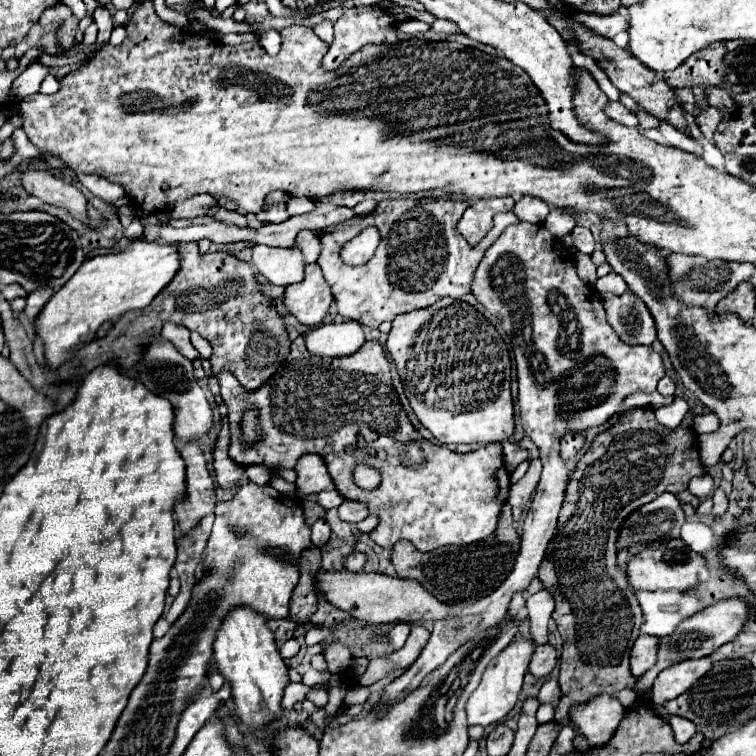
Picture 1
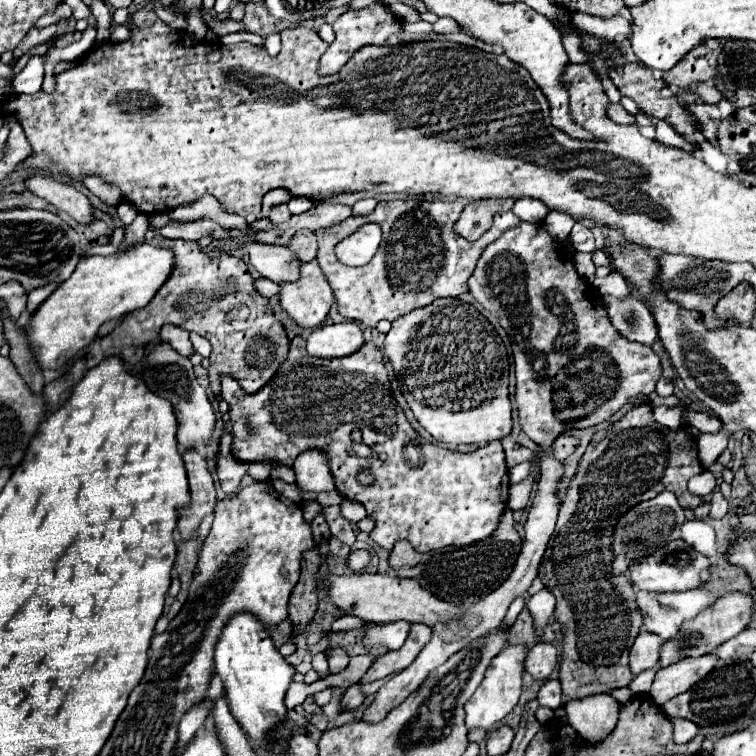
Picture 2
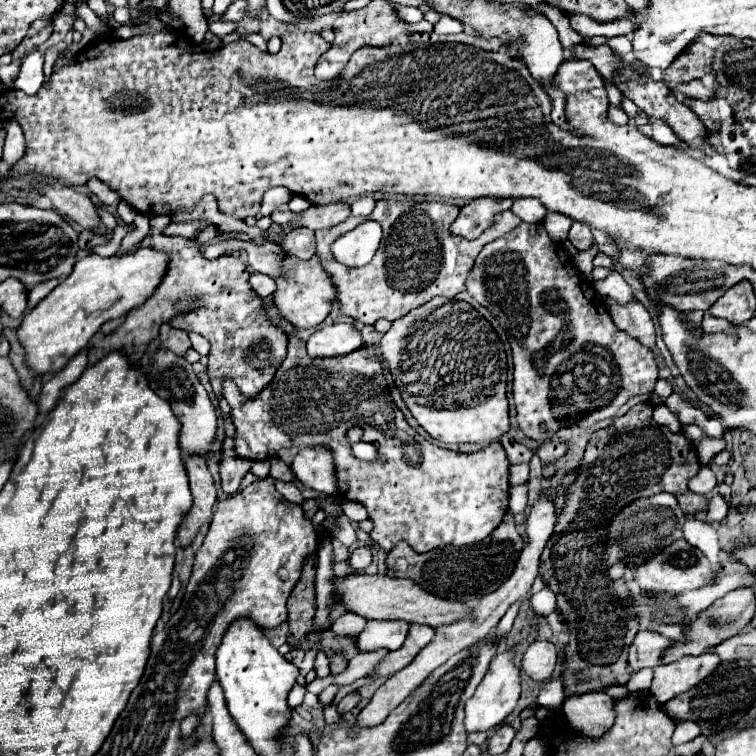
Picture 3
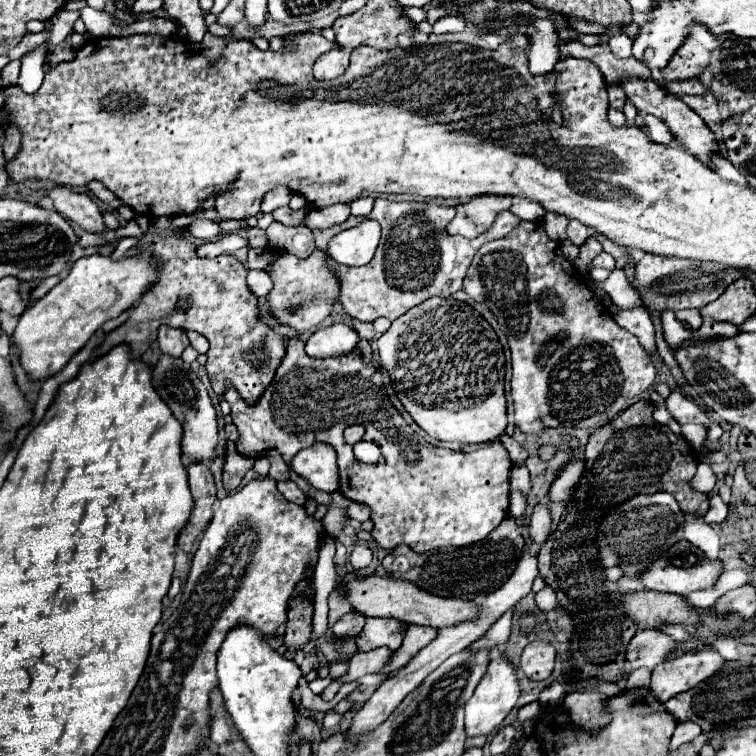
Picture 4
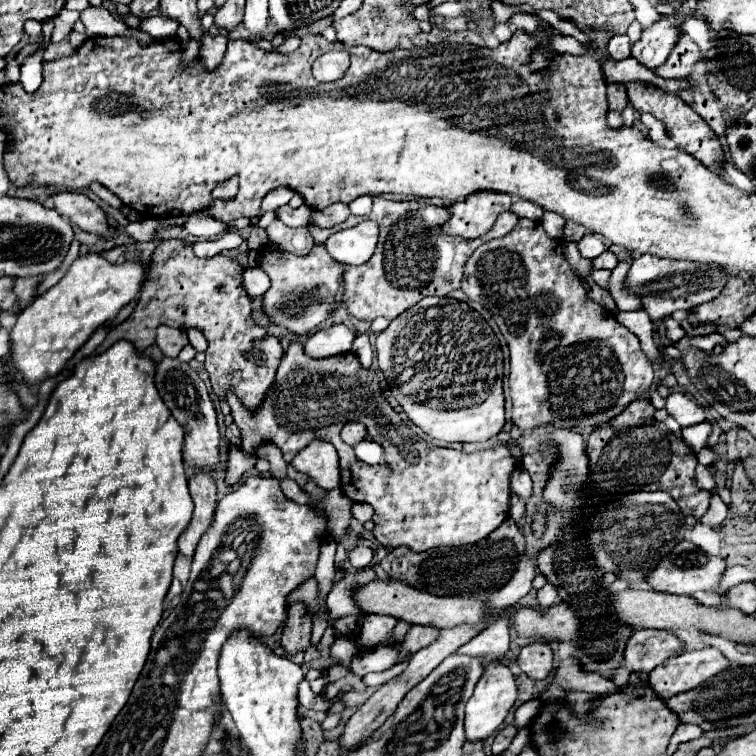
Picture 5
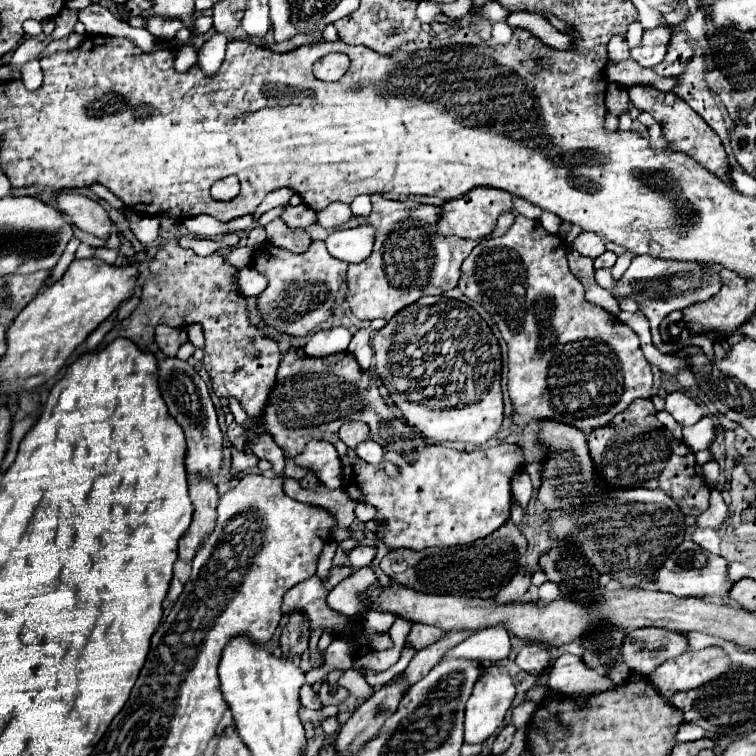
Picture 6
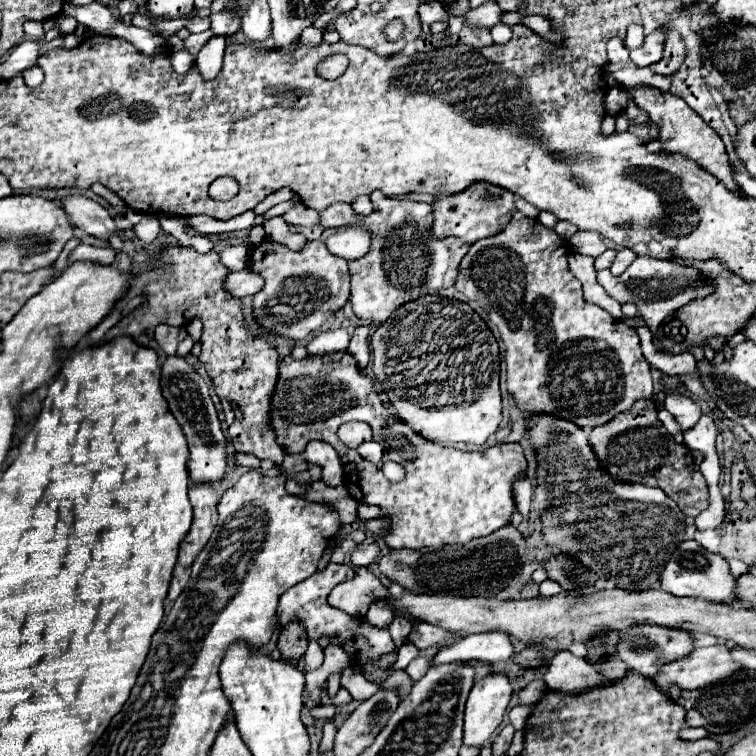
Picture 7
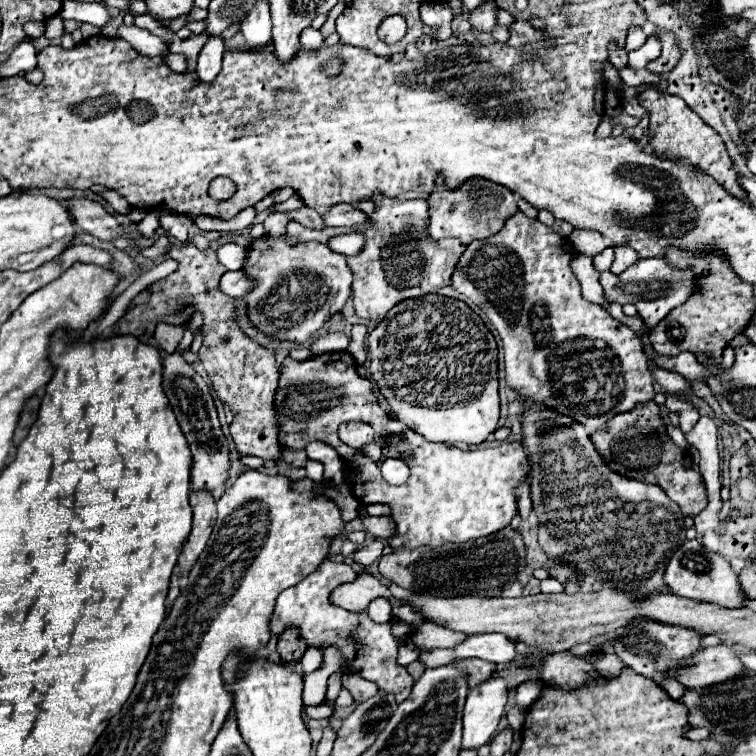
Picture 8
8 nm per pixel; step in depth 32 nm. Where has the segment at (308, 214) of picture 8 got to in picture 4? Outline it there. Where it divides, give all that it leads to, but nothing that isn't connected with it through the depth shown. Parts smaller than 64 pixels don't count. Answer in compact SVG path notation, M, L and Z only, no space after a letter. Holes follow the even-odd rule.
M282 206L278 210L274 210L274 220L282 222L284 226L302 226L306 220L308 208L300 208L300 210L292 210L290 206Z

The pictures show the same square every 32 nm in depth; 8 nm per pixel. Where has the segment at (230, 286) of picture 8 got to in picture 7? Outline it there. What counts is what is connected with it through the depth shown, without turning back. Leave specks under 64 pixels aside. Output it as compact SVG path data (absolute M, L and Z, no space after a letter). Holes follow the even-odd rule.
M240 270L240 272L230 272L224 280L224 290L234 296L234 298L244 298L244 296L250 296L254 292L258 292L262 288L262 278Z

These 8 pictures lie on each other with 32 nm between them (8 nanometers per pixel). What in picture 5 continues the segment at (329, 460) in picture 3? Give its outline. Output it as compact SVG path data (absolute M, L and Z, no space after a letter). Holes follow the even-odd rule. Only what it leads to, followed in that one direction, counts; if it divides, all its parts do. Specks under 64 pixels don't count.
M312 440L302 452L294 456L292 464L296 470L308 474L320 488L340 488L338 454L332 444L324 440Z

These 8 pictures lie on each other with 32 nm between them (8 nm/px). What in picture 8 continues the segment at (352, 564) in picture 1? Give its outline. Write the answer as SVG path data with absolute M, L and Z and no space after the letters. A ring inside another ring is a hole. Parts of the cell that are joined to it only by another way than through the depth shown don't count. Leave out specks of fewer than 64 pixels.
M372 540L370 544L366 544L366 546L362 546L362 548L358 548L354 552L354 560L360 562L360 564L364 564L364 566L370 566L376 560L380 560L382 550L384 550L384 542L382 540Z

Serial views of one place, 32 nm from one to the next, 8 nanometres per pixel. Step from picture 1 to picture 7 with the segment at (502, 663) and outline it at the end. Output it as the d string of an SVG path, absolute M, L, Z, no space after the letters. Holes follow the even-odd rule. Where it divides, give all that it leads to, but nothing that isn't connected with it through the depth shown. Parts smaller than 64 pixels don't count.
M490 672L470 690L464 710L464 746L484 746L504 718L512 686L506 676Z

